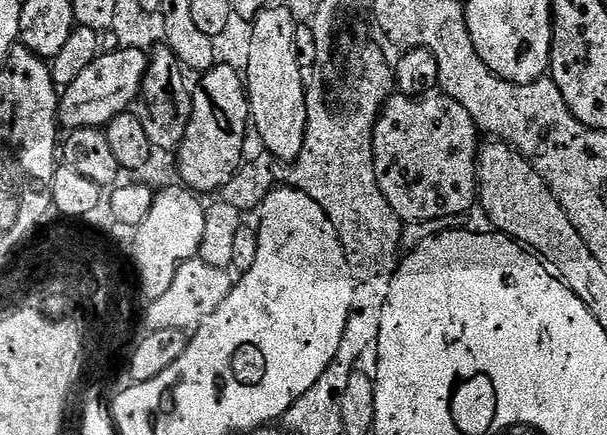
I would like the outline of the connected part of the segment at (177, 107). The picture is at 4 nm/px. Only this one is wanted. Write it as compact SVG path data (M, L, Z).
M165 46L159 48L160 50L155 49L151 53L147 61L141 90L134 103L134 113L153 149L173 151L181 144L186 133L191 116L193 93L186 82L183 65L175 53Z

